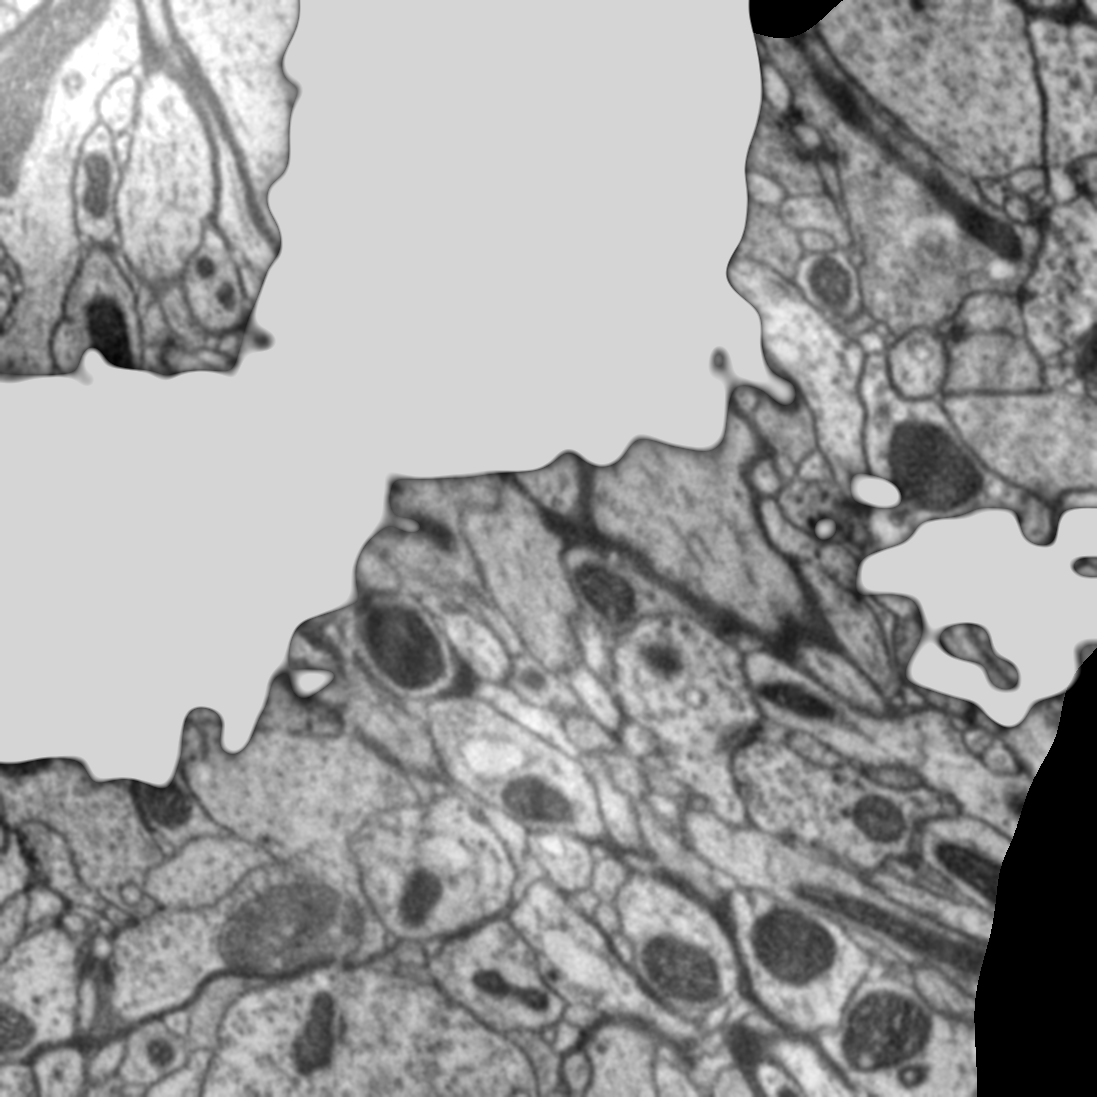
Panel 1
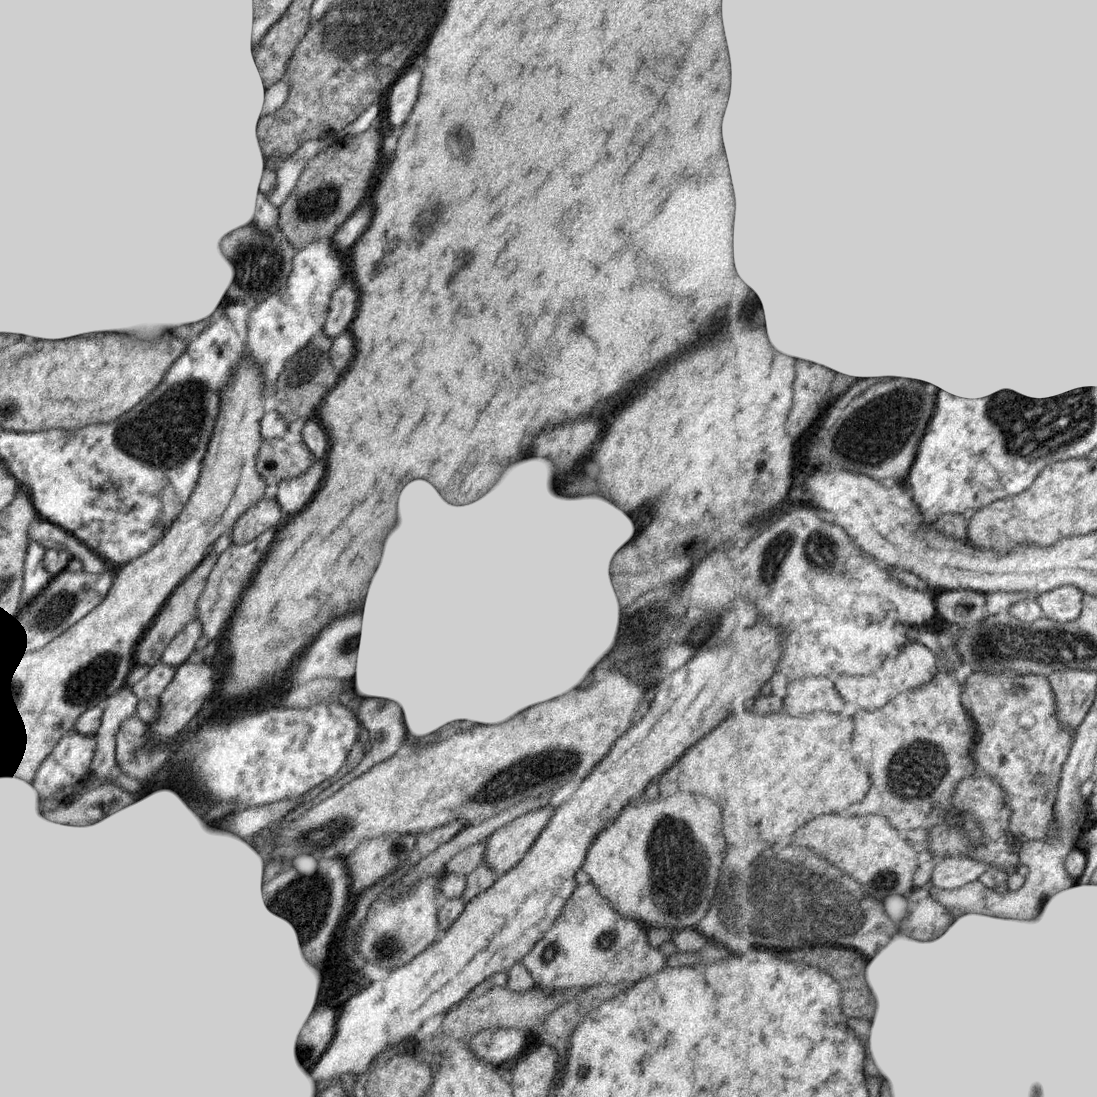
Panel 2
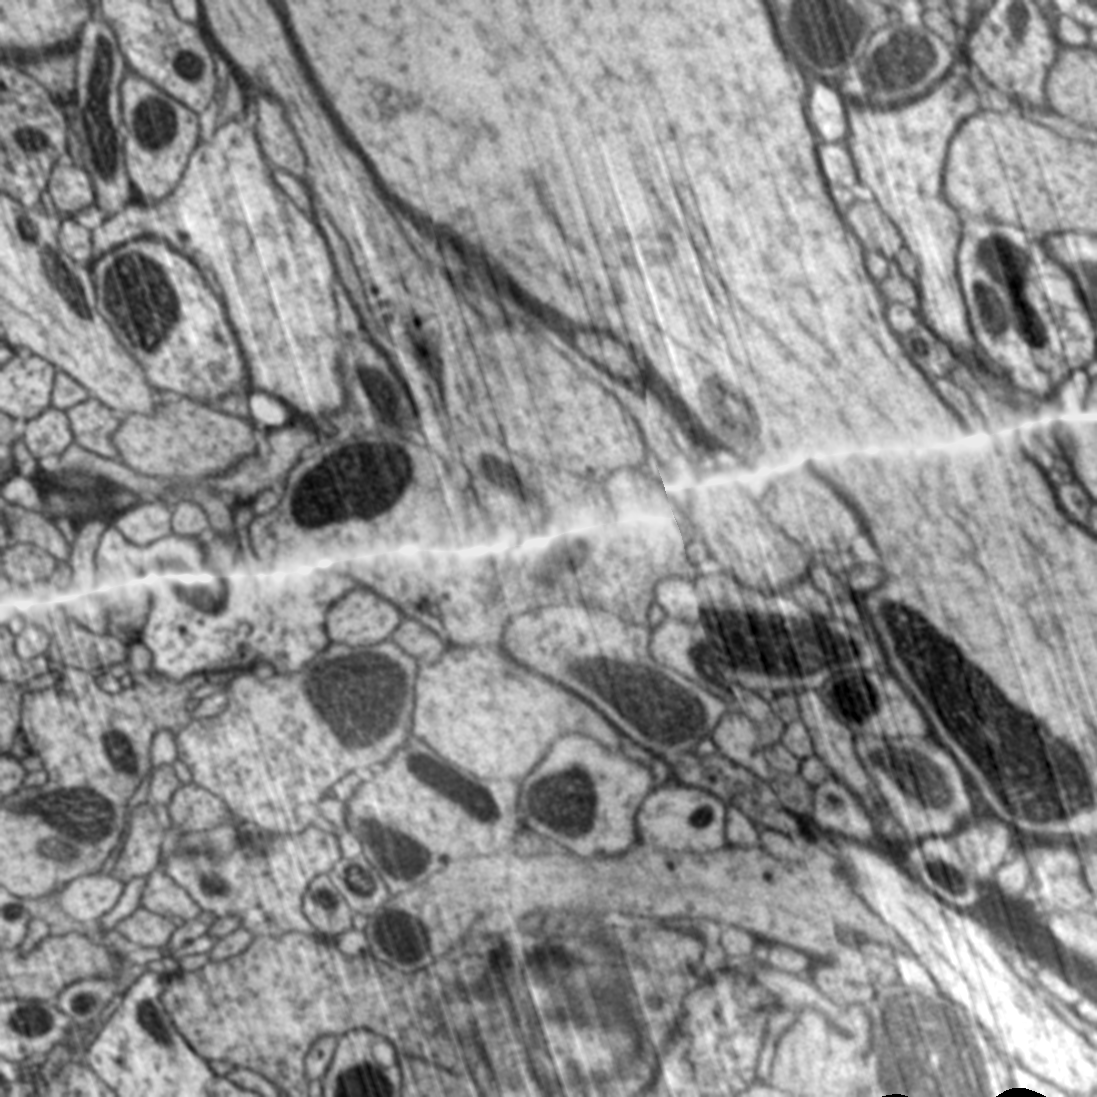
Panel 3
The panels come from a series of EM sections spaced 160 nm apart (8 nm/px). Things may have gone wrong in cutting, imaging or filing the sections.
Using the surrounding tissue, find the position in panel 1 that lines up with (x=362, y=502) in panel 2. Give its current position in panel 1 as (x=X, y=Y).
(x=731, y=545)

